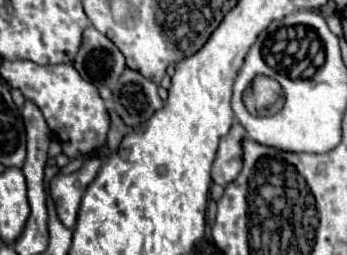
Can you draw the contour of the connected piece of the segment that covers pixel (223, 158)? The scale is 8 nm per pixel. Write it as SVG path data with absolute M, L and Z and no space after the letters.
M235 124L229 134L221 140L217 158L213 162L211 178L215 184L229 184L237 174L241 172L241 138L245 136L245 130L241 124Z

